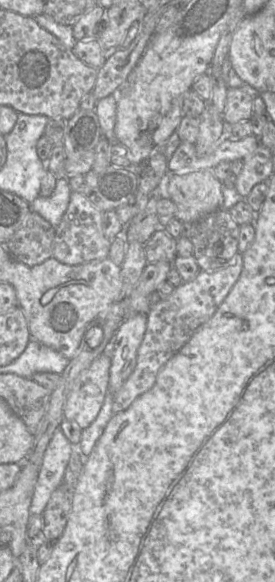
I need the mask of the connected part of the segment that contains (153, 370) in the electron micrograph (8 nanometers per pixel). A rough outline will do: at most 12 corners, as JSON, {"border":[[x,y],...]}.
{"border":[[243,254],[200,270],[153,303],[134,371],[114,394],[123,412],[222,305]]}

